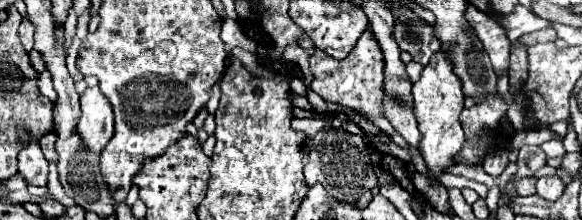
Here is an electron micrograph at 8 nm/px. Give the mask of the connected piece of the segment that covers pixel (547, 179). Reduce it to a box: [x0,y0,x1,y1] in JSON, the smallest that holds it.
[536,176,564,200]

